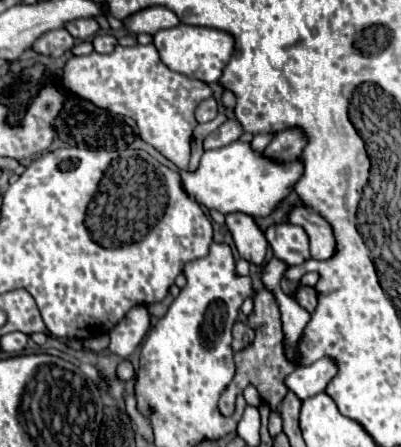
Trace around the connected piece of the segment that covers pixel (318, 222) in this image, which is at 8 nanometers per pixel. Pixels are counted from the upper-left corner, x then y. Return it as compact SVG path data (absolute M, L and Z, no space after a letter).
M295 204L289 210L289 222L295 226L303 226L307 230L309 242L311 242L311 256L317 260L327 260L335 252L335 240L331 226L311 208L305 208L303 204Z

